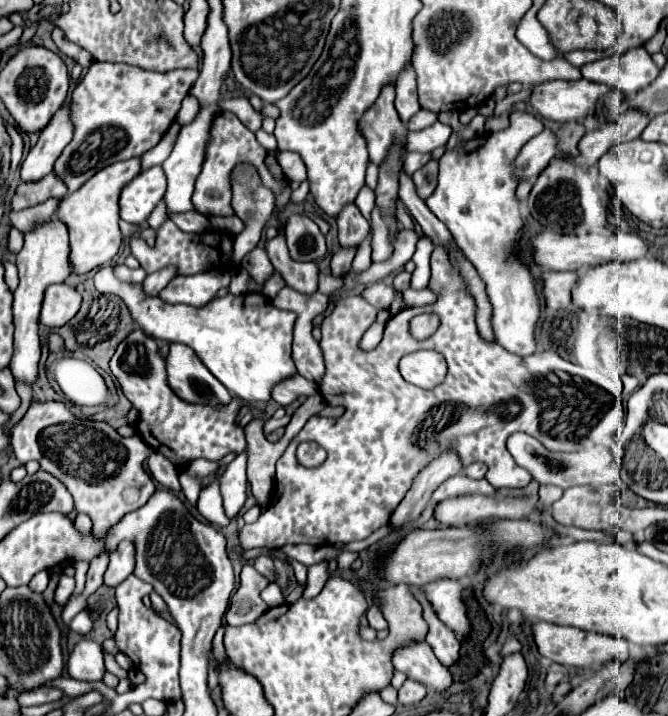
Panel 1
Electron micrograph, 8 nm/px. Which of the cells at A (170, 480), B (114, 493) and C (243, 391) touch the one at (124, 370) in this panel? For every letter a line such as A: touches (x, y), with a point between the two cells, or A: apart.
A: touches (168, 458)
B: touches (145, 442)
C: touches (146, 332)

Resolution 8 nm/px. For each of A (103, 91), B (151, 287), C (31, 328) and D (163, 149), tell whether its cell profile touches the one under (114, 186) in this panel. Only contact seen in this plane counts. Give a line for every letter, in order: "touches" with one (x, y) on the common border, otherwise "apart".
A: touches (101, 170)
B: apart
C: touches (69, 242)
D: touches (141, 163)

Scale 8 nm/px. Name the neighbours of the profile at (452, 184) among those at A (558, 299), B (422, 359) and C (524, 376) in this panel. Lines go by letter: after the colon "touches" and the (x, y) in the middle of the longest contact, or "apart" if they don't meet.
A: touches (542, 294)
B: apart
C: touches (511, 351)

